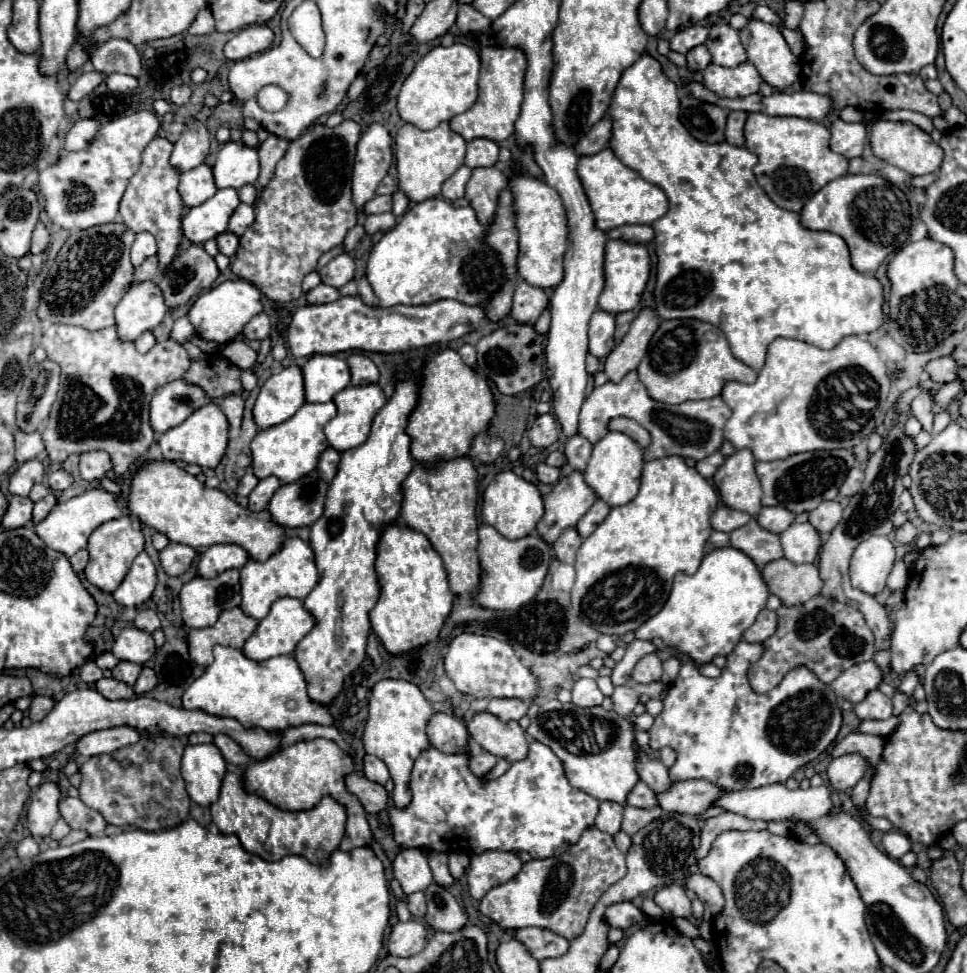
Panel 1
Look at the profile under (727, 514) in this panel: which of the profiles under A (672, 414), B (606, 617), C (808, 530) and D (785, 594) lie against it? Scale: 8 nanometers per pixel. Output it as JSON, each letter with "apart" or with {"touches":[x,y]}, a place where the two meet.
{"A":"apart","B":{"touches":[710,517]},"C":"apart","D":"apart"}

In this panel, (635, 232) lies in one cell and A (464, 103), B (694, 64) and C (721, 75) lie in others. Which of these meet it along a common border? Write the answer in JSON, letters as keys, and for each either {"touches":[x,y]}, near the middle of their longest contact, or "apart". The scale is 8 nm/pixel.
{"A":"apart","B":"apart","C":"apart"}

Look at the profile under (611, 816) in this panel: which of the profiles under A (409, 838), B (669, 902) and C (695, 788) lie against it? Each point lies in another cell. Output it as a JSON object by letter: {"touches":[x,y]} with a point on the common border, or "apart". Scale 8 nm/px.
{"A":{"touches":[597,814]},"B":"apart","C":"apart"}

